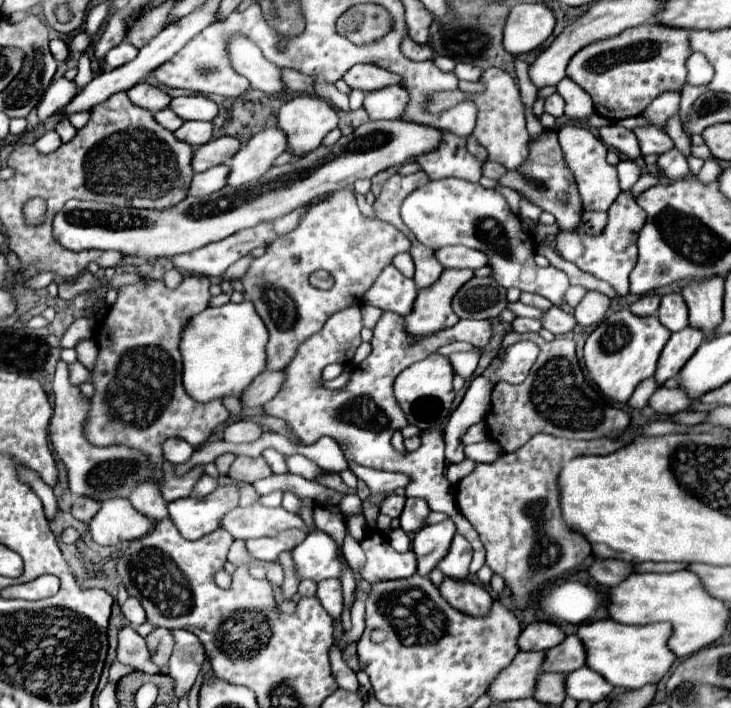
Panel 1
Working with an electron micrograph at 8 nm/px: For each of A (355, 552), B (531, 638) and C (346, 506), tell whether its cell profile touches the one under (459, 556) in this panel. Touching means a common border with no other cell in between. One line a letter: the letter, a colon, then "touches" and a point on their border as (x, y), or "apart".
A: apart
B: apart
C: apart

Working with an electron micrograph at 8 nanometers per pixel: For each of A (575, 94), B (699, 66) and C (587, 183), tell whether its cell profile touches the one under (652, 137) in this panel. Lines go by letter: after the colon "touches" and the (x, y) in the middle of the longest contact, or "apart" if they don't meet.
A: apart
B: apart
C: apart

